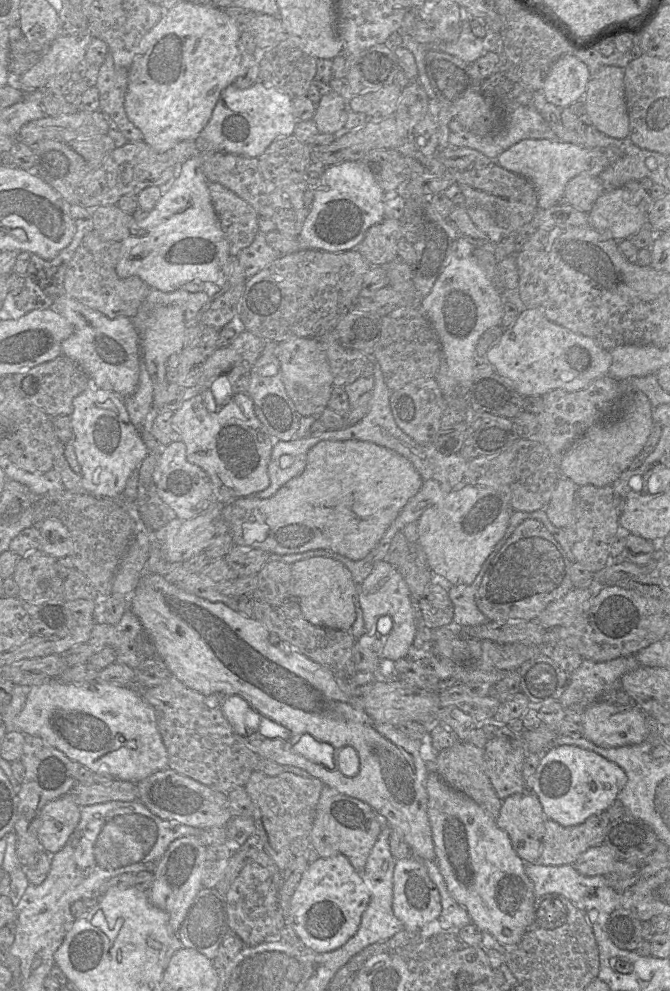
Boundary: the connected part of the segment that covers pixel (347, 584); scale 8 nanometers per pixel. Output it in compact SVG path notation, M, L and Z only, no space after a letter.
M314 556L291 566L295 596L305 619L319 627L350 631L356 619L355 582L351 572L338 560Z

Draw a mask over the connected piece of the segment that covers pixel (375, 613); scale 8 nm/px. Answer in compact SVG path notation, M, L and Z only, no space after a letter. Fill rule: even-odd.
M385 560L377 561L372 572L363 580L361 585L361 592L359 597L360 607L363 612L364 628L368 636L376 637L375 640L375 652L380 659L383 660L396 661L401 658L408 656L409 649L413 644L417 633L416 625L416 602L412 599L409 588L398 571L397 568L393 567L391 564ZM381 616L389 616L392 620L392 628L387 635L381 635L377 630L377 621Z

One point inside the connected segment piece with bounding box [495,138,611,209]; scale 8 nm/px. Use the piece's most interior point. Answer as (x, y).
(549, 164)

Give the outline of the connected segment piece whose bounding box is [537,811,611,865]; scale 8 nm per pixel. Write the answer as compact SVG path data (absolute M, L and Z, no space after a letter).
M607 811L592 815L581 824L567 827L546 818L537 863L572 865L587 849L603 843L610 822Z

